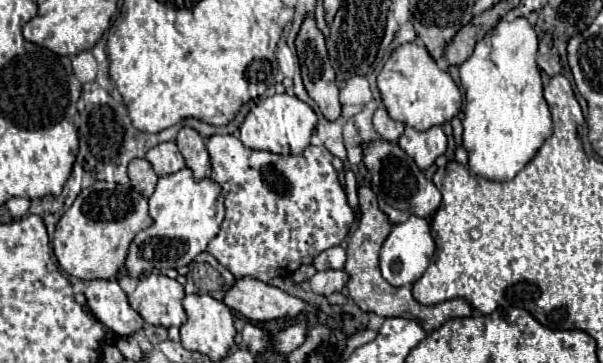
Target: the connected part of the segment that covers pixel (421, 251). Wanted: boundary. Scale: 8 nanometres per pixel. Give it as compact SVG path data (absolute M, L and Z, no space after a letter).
M410 216L406 222L392 226L392 232L390 232L390 236L386 238L386 242L384 242L382 250L380 250L382 276L394 288L412 286L426 272L434 250L436 250L436 244L434 244L434 238L430 234L428 220L418 218L418 216Z

